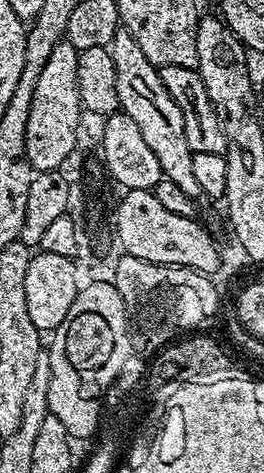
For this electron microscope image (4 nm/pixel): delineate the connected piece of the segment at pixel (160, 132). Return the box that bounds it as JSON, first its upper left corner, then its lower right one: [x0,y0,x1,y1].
[108,29,202,200]

